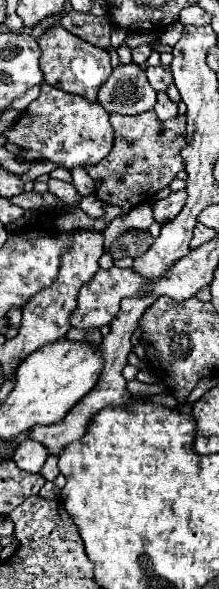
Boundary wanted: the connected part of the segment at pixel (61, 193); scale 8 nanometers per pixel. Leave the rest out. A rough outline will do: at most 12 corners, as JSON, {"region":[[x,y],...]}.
{"region":[[49,180],[49,192],[67,206],[77,206],[81,194],[73,184]]}

